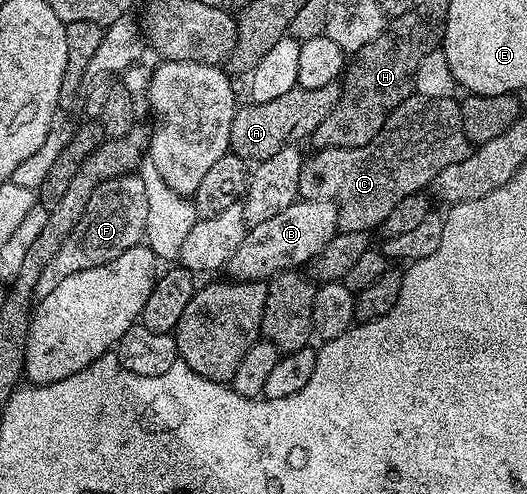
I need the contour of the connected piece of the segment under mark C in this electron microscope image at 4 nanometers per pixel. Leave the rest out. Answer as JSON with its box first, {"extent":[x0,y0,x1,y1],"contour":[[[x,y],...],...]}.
{"extent":[298,95,472,232],"contour":[[[411,95],[395,108],[398,114],[398,126],[389,126],[386,122],[382,133],[374,141],[360,148],[336,148],[329,146],[323,150],[315,149],[314,155],[307,157],[302,164],[298,193],[308,200],[328,200],[338,205],[340,211],[338,225],[348,232],[370,232],[381,227],[384,216],[404,200],[404,196],[425,191],[448,164],[460,164],[470,155],[472,143],[464,136],[462,107],[454,98],[428,98]]]}

